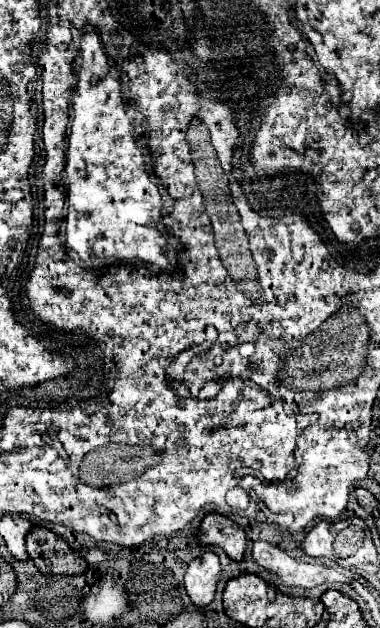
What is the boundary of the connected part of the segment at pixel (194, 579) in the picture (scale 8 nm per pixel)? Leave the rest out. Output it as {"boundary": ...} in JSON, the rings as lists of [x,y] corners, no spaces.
{"boundary":[[[206,551],[202,557],[194,559],[188,565],[184,577],[186,593],[198,607],[206,607],[214,599],[218,581],[220,581],[220,561],[212,551]]]}

